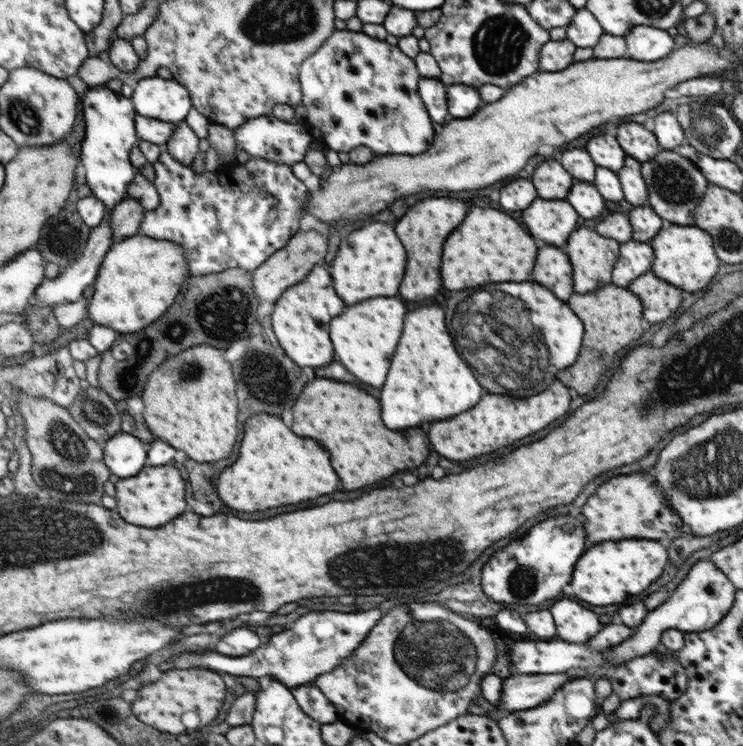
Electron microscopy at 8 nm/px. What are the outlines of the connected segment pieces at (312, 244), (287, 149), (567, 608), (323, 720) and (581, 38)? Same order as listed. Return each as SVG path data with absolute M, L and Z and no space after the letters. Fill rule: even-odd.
M300 231L295 233L286 246L272 253L265 263L262 263L256 270L252 271L253 289L256 297L266 302L276 302L278 296L282 296L282 292L294 284L298 284L300 280L306 278L306 274L312 270L314 264L318 264L324 254L326 254L328 246L326 240L322 236L316 236L316 231Z
M273 114L259 116L245 121L242 126L234 128L235 147L240 147L250 158L263 158L278 164L291 167L296 162L305 160L306 152L314 137L307 125L283 121Z
M560 600L549 610L558 628L558 638L564 642L588 644L602 630L598 616L572 600Z
M310 684L290 689L304 714L321 724L330 724L336 720L338 713L335 706L317 686Z
M586 7L577 9L570 25L566 27L566 39L578 48L593 48L600 41L604 29Z

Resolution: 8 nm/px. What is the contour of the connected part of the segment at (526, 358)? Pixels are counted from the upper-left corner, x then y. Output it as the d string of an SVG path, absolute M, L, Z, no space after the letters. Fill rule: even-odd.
M536 282L484 284L456 292L446 302L446 328L454 336L458 354L472 366L476 380L486 390L518 398L546 390L556 380L558 370L576 362L584 338L582 320L548 288ZM506 294L512 298L512 314L504 310ZM542 344L550 358L542 358Z

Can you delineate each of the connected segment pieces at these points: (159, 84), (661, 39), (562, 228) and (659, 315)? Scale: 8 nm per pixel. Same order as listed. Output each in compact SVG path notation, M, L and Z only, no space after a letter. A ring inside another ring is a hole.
M157 75L140 80L132 96L139 114L162 122L184 122L193 107L189 89Z
M641 25L632 27L624 36L627 53L626 58L640 62L654 62L666 58L674 48L674 38L661 28Z
M536 198L530 208L522 212L522 222L528 232L550 246L564 246L576 230L578 218L578 212L574 212L566 200Z
M652 272L636 278L628 286L628 290L642 300L644 318L652 326L670 318L682 304L682 290L672 284L666 284L664 280L658 280Z

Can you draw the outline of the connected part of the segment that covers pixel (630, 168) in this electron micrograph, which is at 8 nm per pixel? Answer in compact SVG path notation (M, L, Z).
M627 156L622 170L618 172L619 181L622 184L623 198L634 206L646 205L648 200L648 187L641 172L641 162Z

